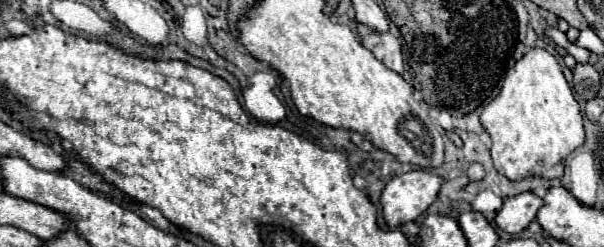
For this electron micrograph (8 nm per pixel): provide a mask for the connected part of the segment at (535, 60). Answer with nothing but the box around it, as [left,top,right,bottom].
[481,49,585,181]

